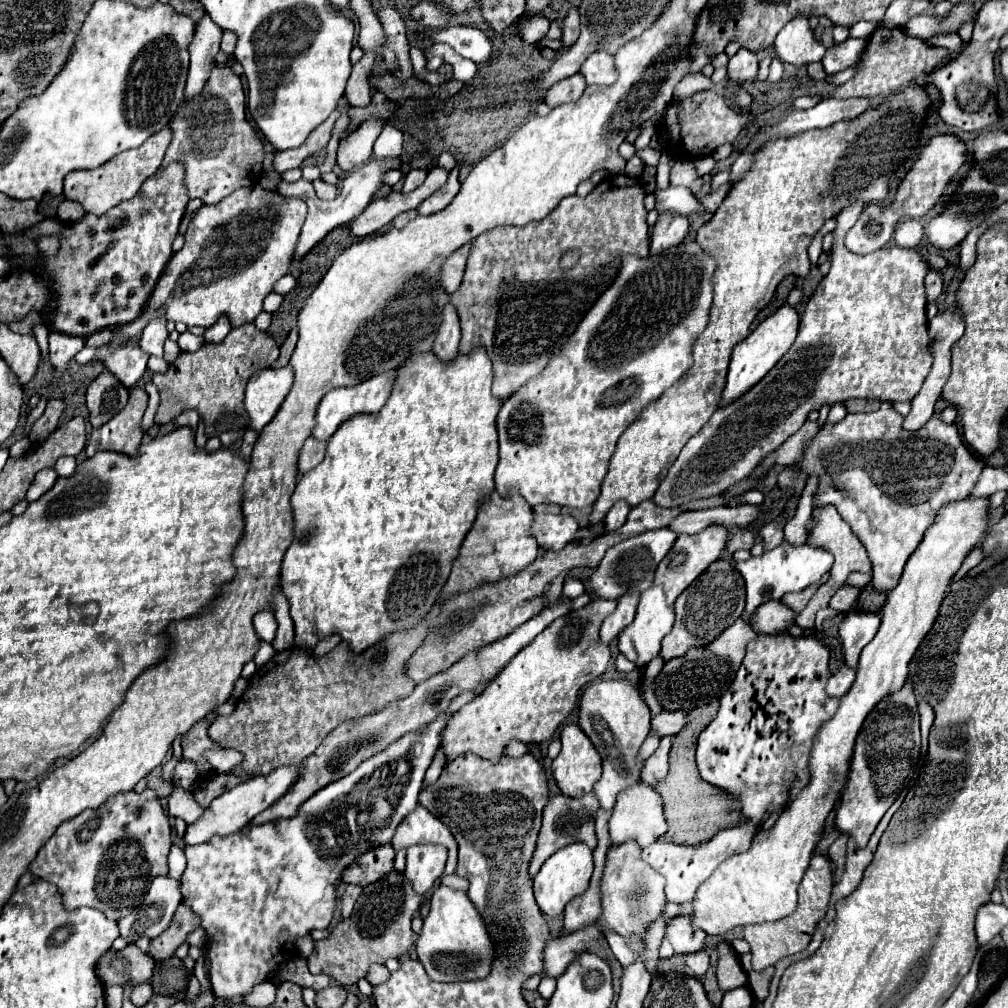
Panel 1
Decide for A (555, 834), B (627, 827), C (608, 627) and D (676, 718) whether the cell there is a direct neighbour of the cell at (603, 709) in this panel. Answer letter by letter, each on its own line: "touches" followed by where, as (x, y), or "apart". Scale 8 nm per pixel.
A: touches (596, 798)
B: touches (624, 790)
C: apart
D: touches (649, 724)

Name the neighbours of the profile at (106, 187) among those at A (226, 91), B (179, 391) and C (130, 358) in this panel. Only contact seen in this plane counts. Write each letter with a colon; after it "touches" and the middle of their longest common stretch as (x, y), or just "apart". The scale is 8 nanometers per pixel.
A: touches (168, 145)
B: apart
C: apart

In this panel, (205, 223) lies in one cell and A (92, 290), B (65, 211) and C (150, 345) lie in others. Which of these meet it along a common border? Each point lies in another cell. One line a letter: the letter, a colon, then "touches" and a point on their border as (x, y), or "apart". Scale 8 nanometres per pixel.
A: touches (149, 296)
B: apart
C: touches (154, 317)

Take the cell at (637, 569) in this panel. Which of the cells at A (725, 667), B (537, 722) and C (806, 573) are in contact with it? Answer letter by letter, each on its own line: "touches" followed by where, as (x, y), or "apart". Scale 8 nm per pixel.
A: apart
B: touches (605, 598)
C: apart

